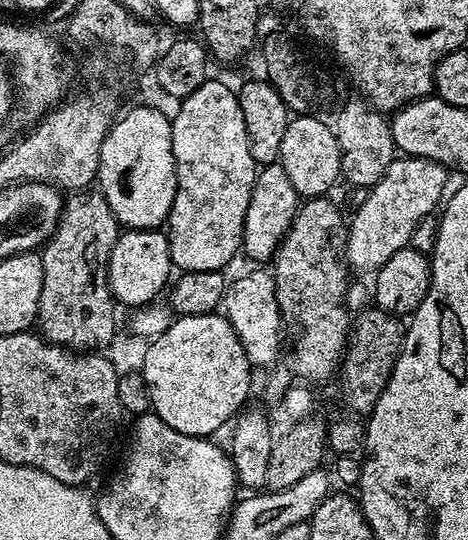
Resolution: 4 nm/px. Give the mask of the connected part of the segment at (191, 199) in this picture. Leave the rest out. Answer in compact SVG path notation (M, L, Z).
M207 78L206 81L199 86L199 88L189 97L183 99L177 106L178 113L173 113L172 123L170 129L172 130L172 154L174 155L174 169L176 170L176 178L178 179L178 185L176 186L176 194L174 195L174 201L172 202L172 210L170 211L170 219L168 221L168 239L170 241L170 262L175 269L181 270L182 272L222 272L225 269L225 264L233 258L234 255L239 255L242 247L242 227L244 226L244 218L246 217L246 211L248 210L248 202L250 201L250 195L254 189L254 178L256 175L256 165L252 158L252 150L248 146L248 130L244 126L244 114L240 110L240 102L238 101L235 89L230 89L228 85L221 84L220 81L214 80L214 78Z

